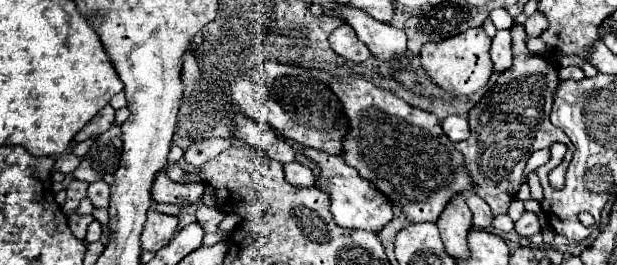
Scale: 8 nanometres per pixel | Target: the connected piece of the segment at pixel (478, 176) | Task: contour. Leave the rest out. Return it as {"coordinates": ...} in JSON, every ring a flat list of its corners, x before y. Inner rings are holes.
{"coordinates":[[513,24,513,64,507,72,503,72,497,78,497,84,487,92,487,96,483,96,469,112,469,126,471,126,471,136,465,142,455,144,455,148,459,152,465,154,465,158,469,160,469,174,477,180,477,196,481,196,493,210,493,214,507,214,507,206,509,202,515,198,521,182,525,180,523,170,527,160,531,158,531,154,535,150,541,148,549,148,553,142,563,142,569,144,569,136,551,124,549,114,551,114,551,100,553,100,553,92,559,84,557,78,557,66,555,64,547,64,541,56,535,56,527,50,525,46,525,30,519,24]]}

